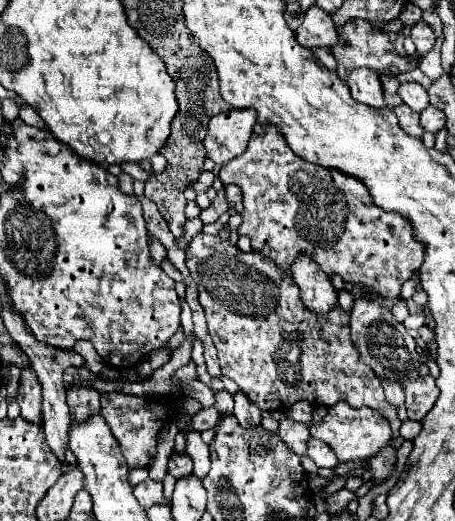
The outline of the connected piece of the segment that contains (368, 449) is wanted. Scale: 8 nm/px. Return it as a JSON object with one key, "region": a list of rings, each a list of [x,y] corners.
{"region":[[[338,401],[336,405],[328,407],[328,415],[324,417],[322,423],[312,425],[310,435],[330,445],[338,461],[356,461],[356,459],[376,457],[378,451],[382,451],[382,447],[386,447],[392,439],[390,423],[386,417],[382,417],[378,411],[370,407],[360,407],[360,409],[350,407],[346,401]]]}

